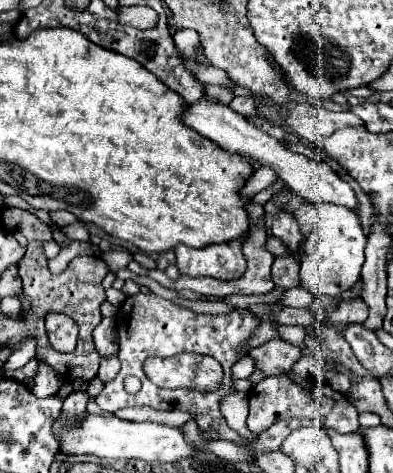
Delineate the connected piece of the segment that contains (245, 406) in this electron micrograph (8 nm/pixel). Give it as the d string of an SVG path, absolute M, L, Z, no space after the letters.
M233 393L227 395L227 399L221 403L221 413L227 419L227 423L231 423L231 427L247 437L247 439L255 439L255 435L247 429L245 419L247 419L247 411L249 411L249 403L247 403L247 393Z

